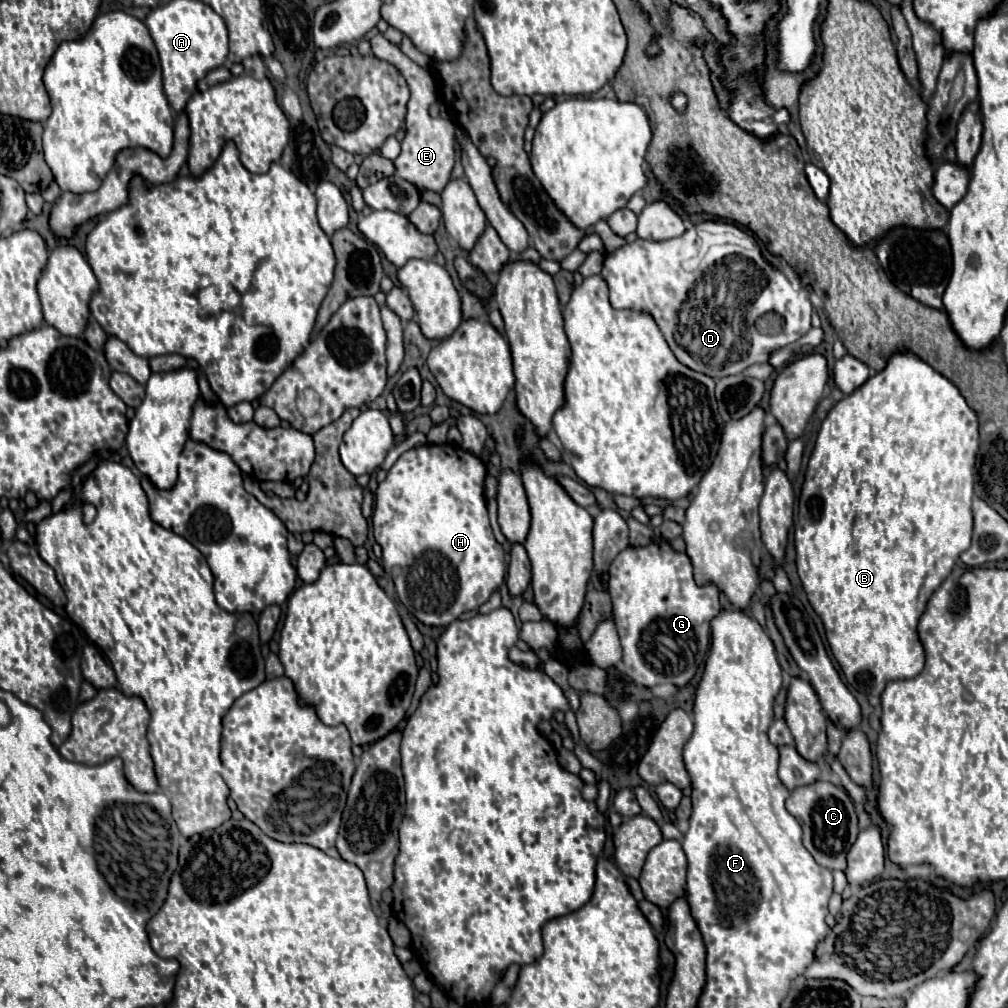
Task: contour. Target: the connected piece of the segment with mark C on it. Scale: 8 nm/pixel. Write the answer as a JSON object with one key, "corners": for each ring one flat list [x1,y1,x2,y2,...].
{"corners":[[818,780,816,784,792,790,786,800,786,810,802,826,804,848,814,860,828,870,846,870,846,852,850,852,858,836,858,816,848,792,842,786]]}

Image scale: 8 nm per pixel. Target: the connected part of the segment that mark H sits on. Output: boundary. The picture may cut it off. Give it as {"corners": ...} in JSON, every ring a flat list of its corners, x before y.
{"corners":[[454,442,422,444,406,450,376,488,372,530,376,542,382,546,382,568,392,578,398,600,422,624,448,626,464,612,482,606,492,590,504,582,504,550,490,528,484,478,484,462,462,446]]}

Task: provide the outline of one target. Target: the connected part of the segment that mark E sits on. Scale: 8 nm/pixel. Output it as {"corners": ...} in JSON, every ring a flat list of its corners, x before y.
{"corners":[[384,34,372,36,370,44,372,44,372,52,378,58,382,58,386,62,392,62,406,76,406,82,408,82,410,92,412,92,410,102,408,102,408,114,406,114,406,138,402,140,400,156,394,160,396,174,402,176,404,180,412,182,420,190,442,192,442,188,448,184,448,178,450,178,450,172,452,172,452,166,454,166,456,126,446,118,432,118,428,114,428,106,432,102,436,102,434,80,432,80,428,70,424,70,422,66,412,62,408,56,404,56,402,50,396,44,392,44,390,40,384,38]]}

